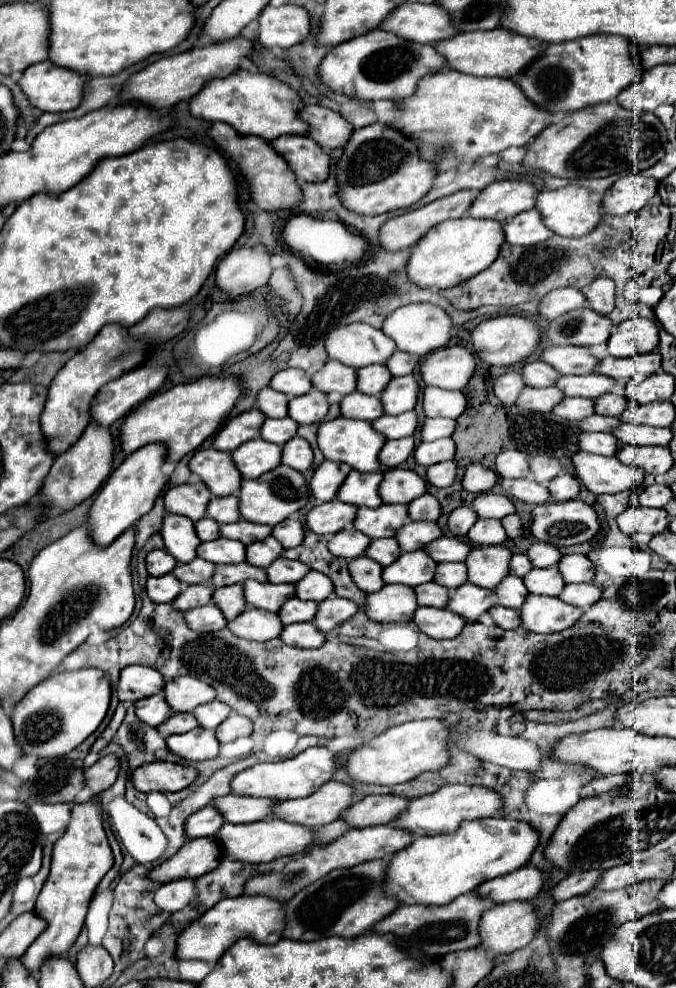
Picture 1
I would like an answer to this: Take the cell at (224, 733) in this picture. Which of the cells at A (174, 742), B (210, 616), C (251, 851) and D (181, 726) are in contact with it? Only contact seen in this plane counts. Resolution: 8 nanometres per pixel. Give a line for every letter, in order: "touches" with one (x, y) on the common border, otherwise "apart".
A: touches (216, 738)
B: apart
C: apart
D: apart

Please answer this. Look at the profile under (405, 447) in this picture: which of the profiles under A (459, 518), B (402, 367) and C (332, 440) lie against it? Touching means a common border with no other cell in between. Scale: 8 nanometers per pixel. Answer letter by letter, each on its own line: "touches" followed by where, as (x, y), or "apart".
A: apart
B: apart
C: touches (378, 456)

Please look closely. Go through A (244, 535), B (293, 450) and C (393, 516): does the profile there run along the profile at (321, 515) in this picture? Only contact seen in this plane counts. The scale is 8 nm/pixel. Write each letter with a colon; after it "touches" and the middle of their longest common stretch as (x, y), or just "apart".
A: apart
B: apart
C: touches (355, 516)

